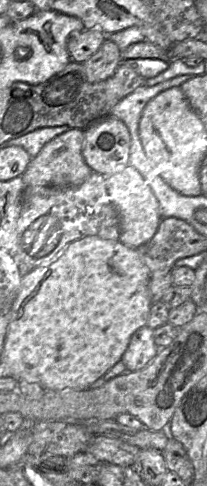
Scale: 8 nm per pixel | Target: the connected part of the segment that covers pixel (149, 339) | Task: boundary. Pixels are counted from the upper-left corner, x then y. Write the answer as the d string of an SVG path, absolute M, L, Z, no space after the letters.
M145 325L131 336L121 358L126 371L136 371L145 367L159 352L160 348L155 344L153 330Z

